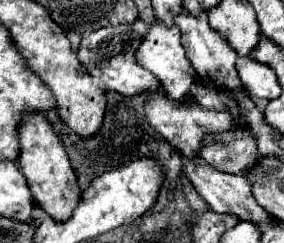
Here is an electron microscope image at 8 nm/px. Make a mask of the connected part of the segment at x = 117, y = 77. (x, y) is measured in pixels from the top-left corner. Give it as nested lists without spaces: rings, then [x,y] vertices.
[[[135,20],[133,24],[127,24],[127,26],[111,26],[111,28],[89,32],[81,38],[81,44],[77,50],[79,62],[107,90],[115,90],[123,96],[135,96],[147,90],[155,90],[159,88],[159,80],[151,72],[135,64],[135,48],[139,46],[143,32],[145,32],[145,22],[141,20]]]

